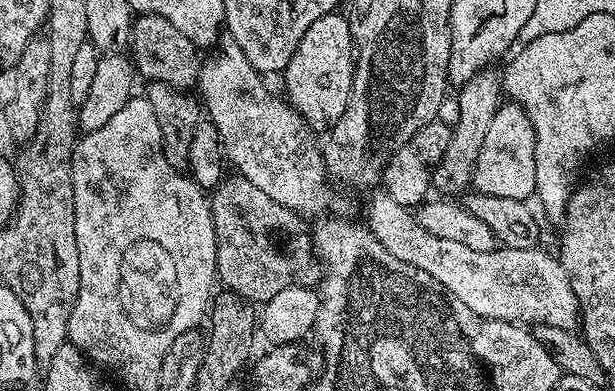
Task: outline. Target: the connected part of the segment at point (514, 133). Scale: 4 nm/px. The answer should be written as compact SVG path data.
M506 101L501 104L492 117L492 125L488 125L488 134L484 136L484 149L480 149L480 157L476 161L474 170L474 181L472 184L474 191L488 193L492 197L512 197L526 201L534 193L536 185L536 133L528 113L519 103Z

